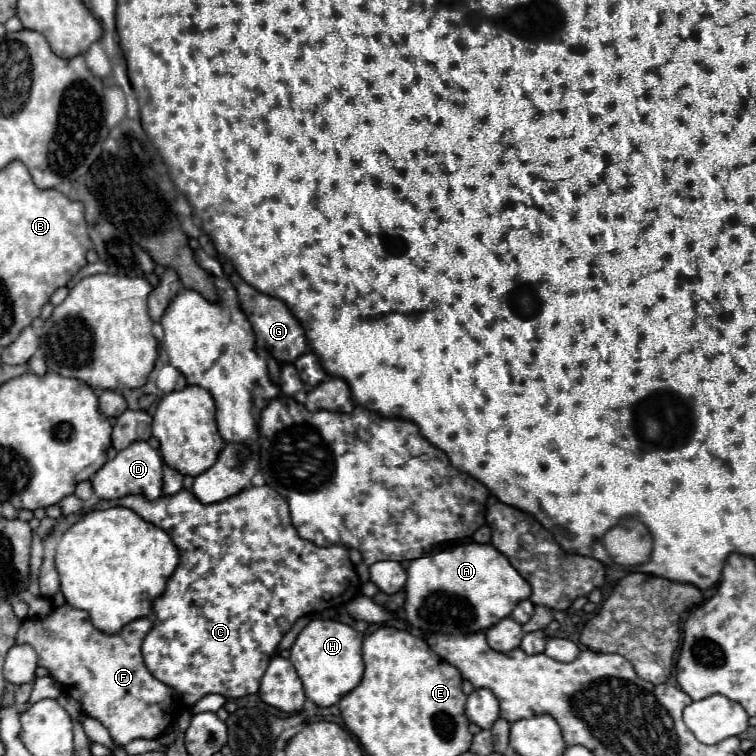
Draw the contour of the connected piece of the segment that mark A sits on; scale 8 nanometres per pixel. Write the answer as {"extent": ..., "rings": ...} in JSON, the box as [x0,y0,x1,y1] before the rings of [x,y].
{"extent":[403,542,531,634],"rings":[[[465,542],[457,544],[451,550],[443,550],[413,560],[411,566],[407,568],[405,592],[407,598],[403,604],[403,614],[413,628],[433,634],[473,634],[479,630],[487,630],[499,620],[507,618],[521,600],[527,600],[531,596],[531,586],[509,564],[509,560],[501,552],[497,552],[497,548],[493,548],[491,544]]]}

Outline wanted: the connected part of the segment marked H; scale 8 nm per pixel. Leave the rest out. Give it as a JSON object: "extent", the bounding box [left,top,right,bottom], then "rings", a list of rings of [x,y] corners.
{"extent":[289,620,365,706],"rings":[[[311,620],[303,628],[291,648],[289,660],[293,662],[309,700],[317,706],[333,706],[361,682],[365,668],[361,660],[361,642],[363,636],[339,620]]]}

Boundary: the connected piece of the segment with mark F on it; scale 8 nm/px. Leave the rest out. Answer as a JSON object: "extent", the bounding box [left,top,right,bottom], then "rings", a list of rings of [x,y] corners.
{"extent":[15,604,181,746],"rings":[[[63,604],[63,606],[55,608],[47,618],[23,620],[15,642],[33,646],[33,650],[39,656],[39,666],[43,666],[49,672],[49,676],[61,684],[61,688],[67,692],[67,696],[71,696],[73,700],[77,700],[81,704],[83,712],[87,712],[89,718],[97,718],[109,730],[115,744],[123,746],[125,742],[131,742],[135,738],[163,736],[167,732],[167,728],[173,726],[173,722],[179,716],[181,700],[179,700],[177,692],[173,692],[169,686],[165,686],[163,682],[153,678],[149,674],[149,670],[145,668],[145,662],[141,656],[143,638],[147,636],[147,632],[151,628],[153,628],[151,618],[139,618],[139,620],[133,620],[131,624],[127,624],[119,634],[109,636],[109,634],[103,634],[97,628],[93,628],[89,614],[85,610],[77,610],[69,604]]]}

